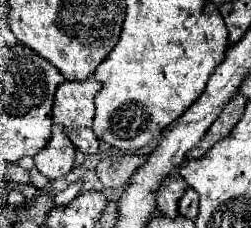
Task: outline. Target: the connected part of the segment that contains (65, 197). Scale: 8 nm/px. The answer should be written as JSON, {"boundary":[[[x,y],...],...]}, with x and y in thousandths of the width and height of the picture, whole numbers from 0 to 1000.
{"boundary":[[[327,794],[311,803],[287,803],[255,838],[231,846],[215,864],[215,886],[227,899],[263,899],[275,895],[327,833]]]}

